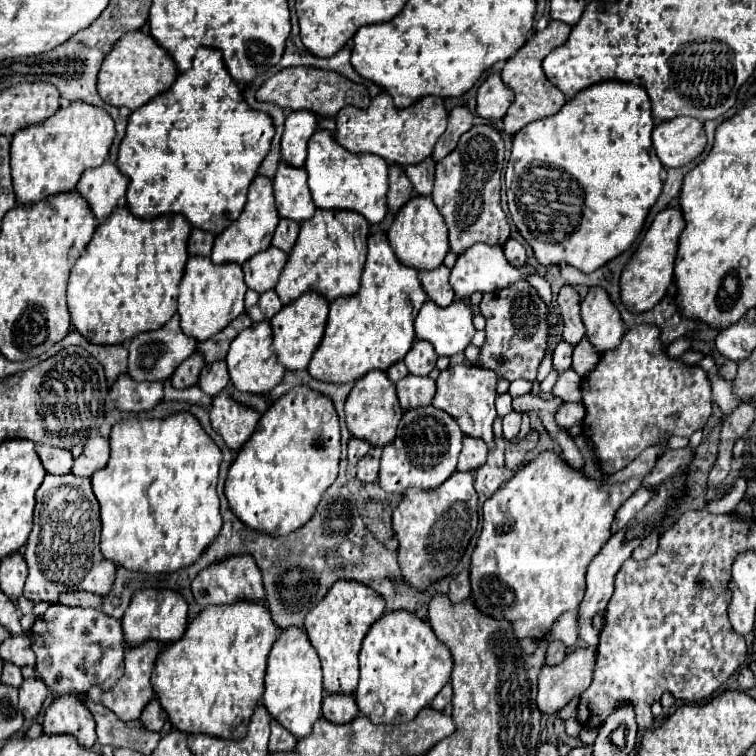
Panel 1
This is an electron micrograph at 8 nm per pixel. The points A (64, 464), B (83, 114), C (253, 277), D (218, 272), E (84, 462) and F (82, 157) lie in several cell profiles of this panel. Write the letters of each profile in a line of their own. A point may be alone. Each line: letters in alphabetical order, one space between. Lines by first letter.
A
B F
C
D
E

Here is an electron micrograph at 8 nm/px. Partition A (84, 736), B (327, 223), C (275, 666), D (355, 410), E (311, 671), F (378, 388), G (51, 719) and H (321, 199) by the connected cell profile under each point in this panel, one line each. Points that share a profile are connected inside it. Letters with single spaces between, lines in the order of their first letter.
A G
B
C E
D F
H

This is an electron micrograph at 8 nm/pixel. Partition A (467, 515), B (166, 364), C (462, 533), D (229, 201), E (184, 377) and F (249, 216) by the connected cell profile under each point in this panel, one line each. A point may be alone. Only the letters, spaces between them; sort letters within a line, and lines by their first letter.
A C
B
D
E
F

